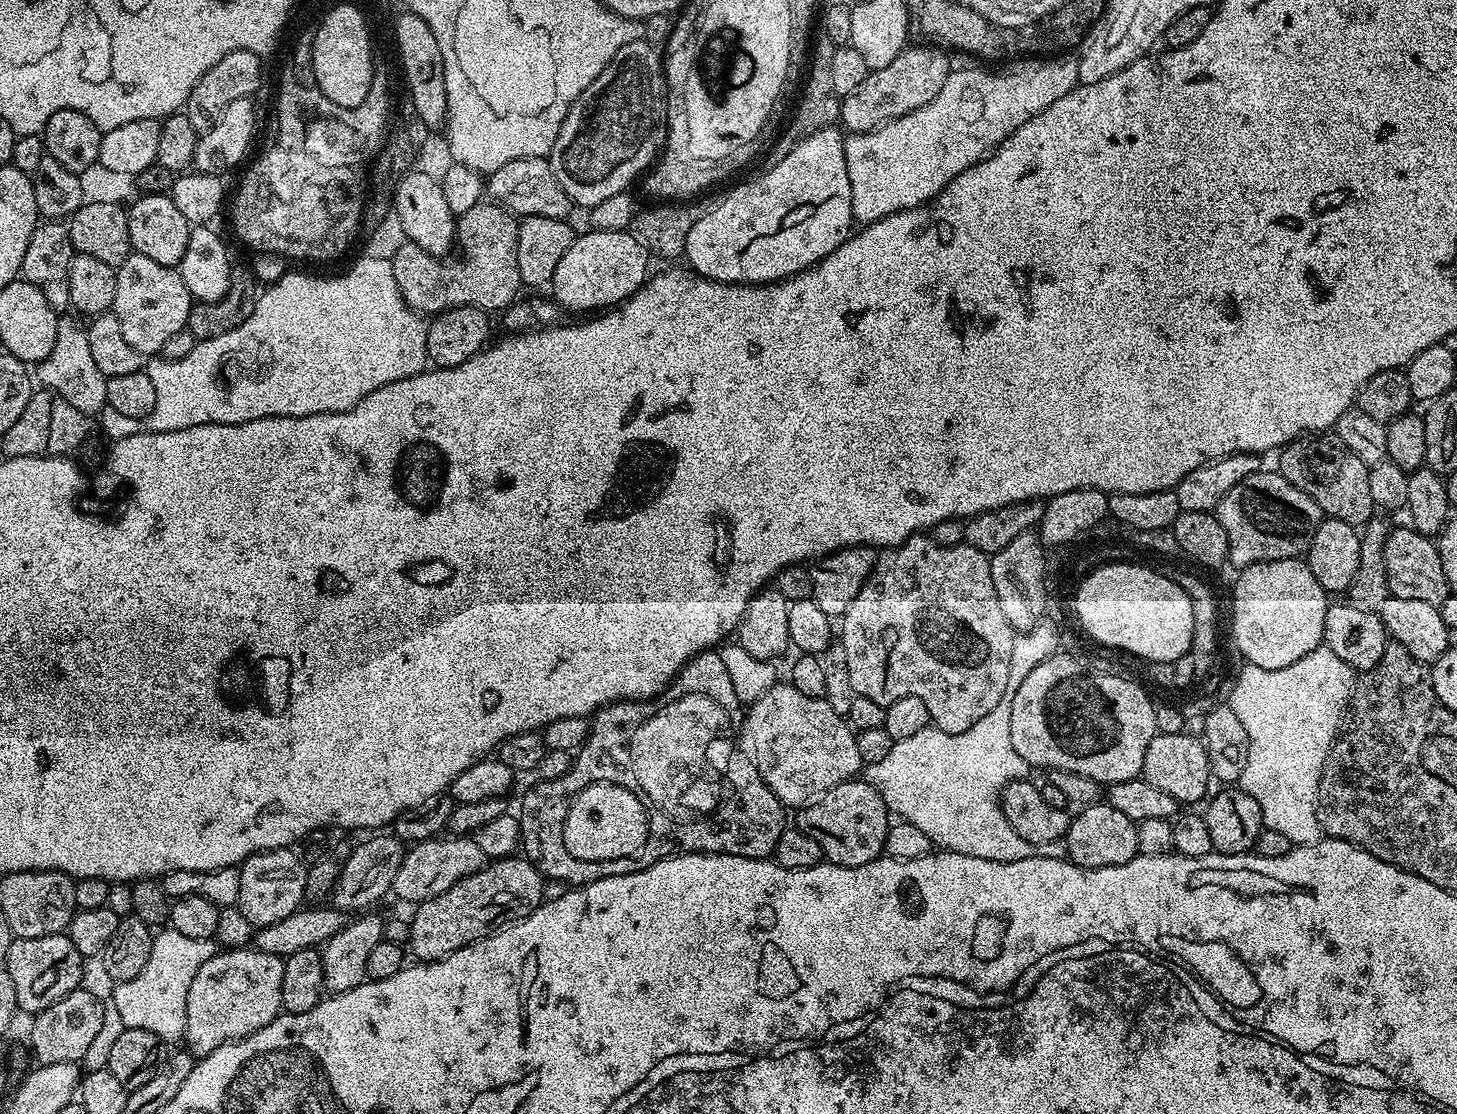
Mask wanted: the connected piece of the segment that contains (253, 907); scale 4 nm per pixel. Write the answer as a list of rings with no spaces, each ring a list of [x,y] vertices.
[[[287,847],[275,848],[269,852],[255,852],[250,859],[239,865],[240,881],[235,907],[240,908],[242,914],[246,914],[246,922],[250,922],[253,929],[265,928],[270,926],[270,922],[282,922],[282,918],[290,918],[290,914],[294,914],[305,901],[308,869],[305,862],[300,861],[292,851],[291,847]]]

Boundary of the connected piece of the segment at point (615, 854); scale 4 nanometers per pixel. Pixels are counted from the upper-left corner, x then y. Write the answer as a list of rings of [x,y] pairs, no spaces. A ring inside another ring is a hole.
[[[603,780],[591,784],[572,800],[562,826],[562,842],[576,859],[604,863],[635,857],[648,840],[648,814],[645,803],[633,790]]]

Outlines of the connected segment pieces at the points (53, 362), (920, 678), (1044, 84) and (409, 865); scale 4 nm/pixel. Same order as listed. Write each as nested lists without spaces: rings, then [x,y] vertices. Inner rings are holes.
[[[72,320],[59,321],[54,350],[50,350],[47,358],[40,361],[34,376],[39,383],[40,380],[44,383],[41,385],[47,391],[62,394],[66,402],[78,406],[83,412],[96,414],[107,405],[106,378],[90,354],[90,338],[87,331],[83,327],[79,328]]]
[[[917,534],[897,544],[894,548],[885,548],[876,557],[876,567],[868,575],[868,581],[858,590],[858,598],[850,604],[850,610],[842,618],[844,629],[839,629],[838,642],[846,650],[846,667],[850,670],[850,683],[857,696],[870,698],[870,702],[882,705],[898,702],[898,698],[922,698],[928,711],[929,721],[941,728],[946,734],[962,734],[978,722],[1000,701],[1006,690],[1006,678],[1010,678],[1010,650],[1014,639],[1014,629],[998,602],[998,594],[994,590],[994,578],[990,570],[990,559],[974,546],[963,542],[943,548],[932,541],[931,535]]]
[[[1064,56],[1054,60],[1016,60],[1005,68],[960,68],[957,72],[955,69],[949,71],[942,90],[938,90],[926,106],[868,132],[845,135],[844,153],[846,170],[850,174],[853,217],[860,222],[871,222],[907,208],[927,205],[948,181],[983,160],[999,148],[1006,137],[1012,136],[1018,126],[1062,98],[1062,94],[1068,94],[1076,87],[1075,77],[1073,63]]]
[[[441,835],[439,838],[423,840],[420,844],[411,845],[402,858],[402,866],[398,866],[398,874],[394,874],[391,895],[405,900],[409,906],[420,904],[423,900],[438,898],[438,894],[446,894],[450,886],[454,886],[462,878],[480,872],[489,863],[488,856],[482,854],[478,842],[471,835]]]

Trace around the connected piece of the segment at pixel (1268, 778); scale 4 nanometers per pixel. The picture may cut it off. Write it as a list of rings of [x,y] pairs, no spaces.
[[[1326,646],[1315,648],[1306,654],[1306,658],[1298,658],[1298,662],[1278,670],[1266,670],[1249,663],[1243,667],[1236,676],[1236,685],[1230,697],[1234,714],[1238,714],[1248,735],[1248,757],[1238,781],[1239,787],[1258,804],[1264,828],[1278,830],[1278,834],[1290,838],[1294,846],[1317,844],[1322,838],[1316,813],[1318,782],[1328,751],[1332,749],[1332,741],[1336,739],[1348,711],[1348,700],[1352,697],[1354,683],[1352,668],[1346,666],[1346,662],[1342,662],[1342,658],[1338,658],[1338,654]]]

